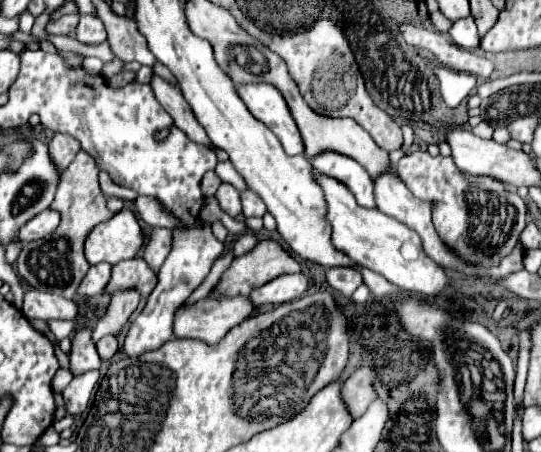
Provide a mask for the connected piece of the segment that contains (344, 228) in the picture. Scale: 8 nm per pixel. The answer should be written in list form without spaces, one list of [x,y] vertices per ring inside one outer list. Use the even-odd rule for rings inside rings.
[[[319,173],[317,181],[321,181],[321,187],[327,197],[327,219],[333,227],[333,245],[339,251],[347,253],[361,267],[383,275],[387,281],[405,291],[429,297],[443,293],[449,283],[449,277],[445,275],[445,269],[441,265],[437,265],[425,255],[421,239],[413,229],[401,225],[393,217],[387,217],[379,209],[361,209],[357,201],[353,201],[353,193],[349,193],[349,189],[345,189],[345,185],[341,185],[339,181],[321,177]]]

